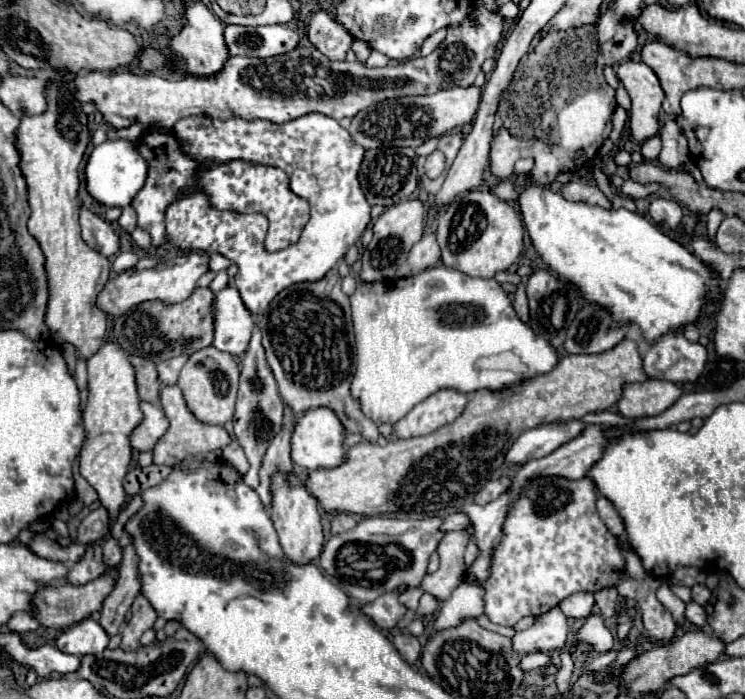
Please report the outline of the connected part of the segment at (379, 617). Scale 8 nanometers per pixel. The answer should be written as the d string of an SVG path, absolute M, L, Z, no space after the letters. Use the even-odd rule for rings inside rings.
M391 592L389 596L381 596L381 600L375 600L373 604L365 604L361 608L363 614L367 614L379 628L393 630L405 616L405 606L397 602L399 592Z

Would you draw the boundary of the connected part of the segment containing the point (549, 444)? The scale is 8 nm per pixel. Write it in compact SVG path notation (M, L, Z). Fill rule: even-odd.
M571 420L531 428L513 442L511 450L505 454L505 464L525 464L527 460L547 456L549 452L553 452L553 448L559 448L561 444L577 436L583 426L585 424L579 420Z

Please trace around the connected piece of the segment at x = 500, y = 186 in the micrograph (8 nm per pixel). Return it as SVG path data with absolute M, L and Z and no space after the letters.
M497 182L495 186L493 186L493 192L501 198L501 200L505 200L505 202L513 202L515 204L515 200L517 200L517 190L515 190L515 184L505 184L505 182Z

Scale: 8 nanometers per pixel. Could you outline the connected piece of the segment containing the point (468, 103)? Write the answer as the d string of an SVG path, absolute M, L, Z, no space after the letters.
M453 86L453 88L437 90L435 94L429 96L403 96L403 98L383 100L355 114L349 126L349 134L365 150L381 148L381 146L417 148L429 138L439 138L451 132L453 128L471 124L479 108L479 98L481 98L479 86L467 86L467 88Z

